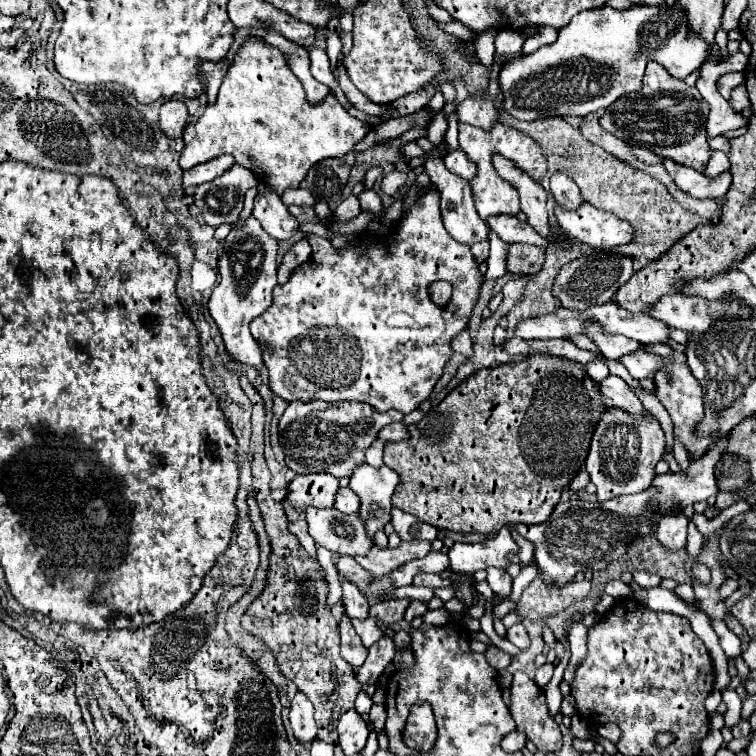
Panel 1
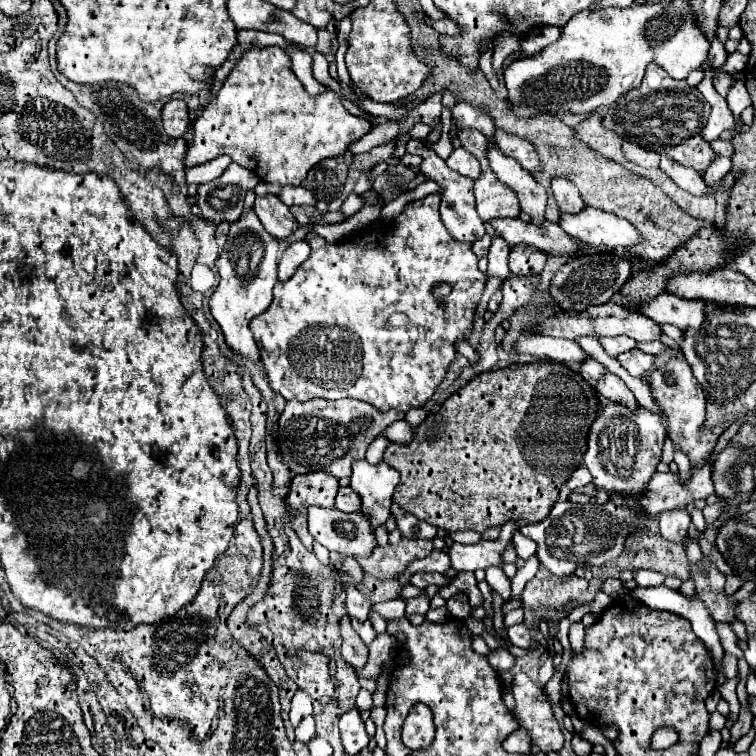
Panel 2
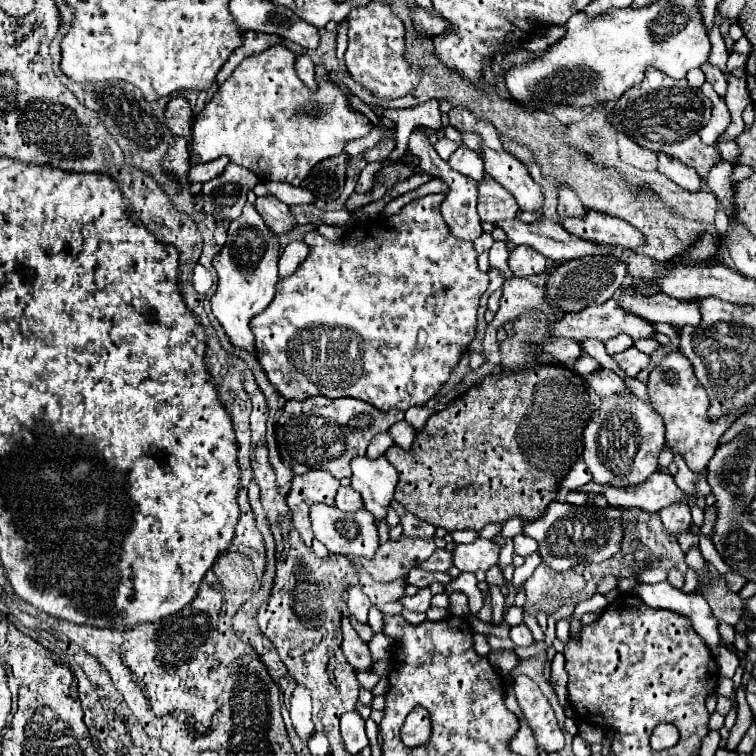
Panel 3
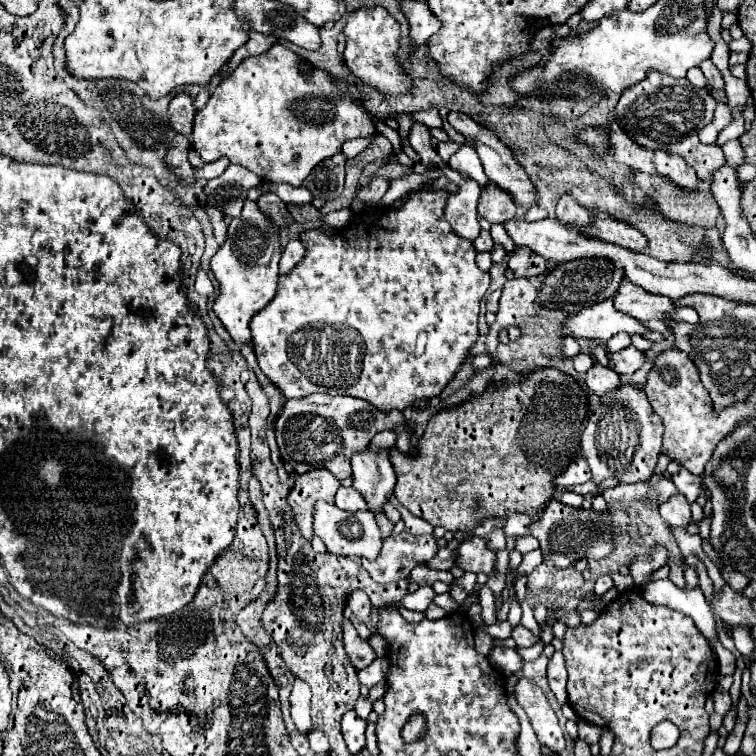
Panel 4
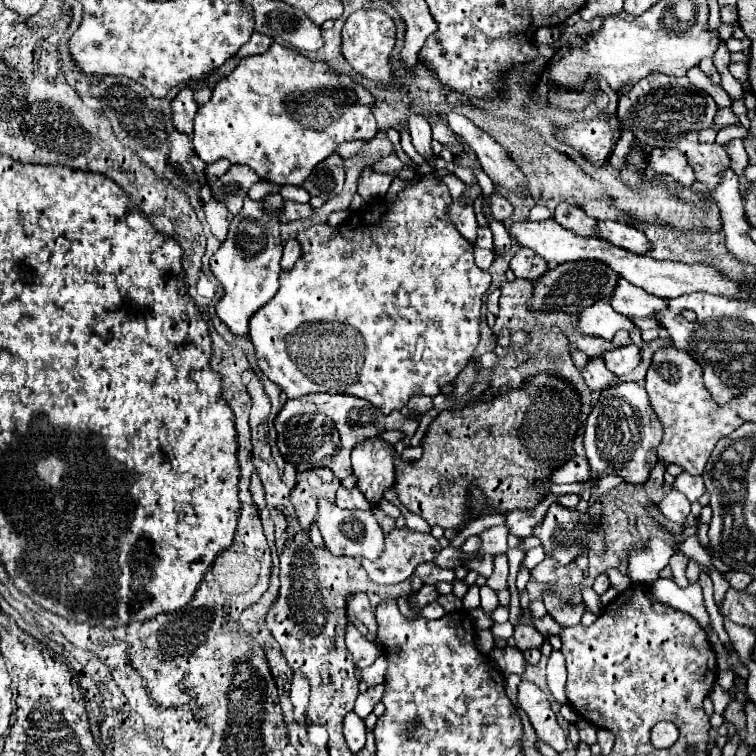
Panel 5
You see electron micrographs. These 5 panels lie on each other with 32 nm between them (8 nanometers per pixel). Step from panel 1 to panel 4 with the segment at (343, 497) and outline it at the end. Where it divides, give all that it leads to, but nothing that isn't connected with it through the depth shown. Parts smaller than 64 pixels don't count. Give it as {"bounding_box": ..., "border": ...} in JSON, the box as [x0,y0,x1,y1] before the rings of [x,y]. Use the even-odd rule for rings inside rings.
{"bounding_box":[336,486,366,510],"border":[[[340,486],[336,492],[336,506],[342,510],[366,510],[364,498],[354,490],[354,488],[344,488]]]}

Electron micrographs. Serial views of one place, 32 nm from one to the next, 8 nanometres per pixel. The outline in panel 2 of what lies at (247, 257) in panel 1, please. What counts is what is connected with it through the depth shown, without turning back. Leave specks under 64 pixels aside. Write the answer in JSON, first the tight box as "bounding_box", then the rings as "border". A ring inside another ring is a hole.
{"bounding_box":[210,210,278,364],"border":[[[252,210],[242,214],[240,220],[236,220],[230,226],[224,250],[216,260],[220,284],[210,296],[210,312],[214,320],[220,324],[230,350],[256,364],[260,362],[260,348],[248,324],[252,318],[262,314],[272,304],[272,288],[278,282],[276,266],[278,266],[278,240],[264,230],[264,226],[260,224],[260,220]]]}

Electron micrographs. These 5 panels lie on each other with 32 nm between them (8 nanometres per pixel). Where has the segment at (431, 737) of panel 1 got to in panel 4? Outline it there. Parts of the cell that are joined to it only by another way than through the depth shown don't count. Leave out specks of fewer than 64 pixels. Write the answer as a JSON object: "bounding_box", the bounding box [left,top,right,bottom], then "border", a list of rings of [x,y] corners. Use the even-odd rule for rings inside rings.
{"bounding_box":[402,714,424,742],"border":[[[412,714],[412,720],[406,722],[406,726],[402,728],[402,736],[404,742],[416,742],[424,738],[424,718],[420,714]]]}

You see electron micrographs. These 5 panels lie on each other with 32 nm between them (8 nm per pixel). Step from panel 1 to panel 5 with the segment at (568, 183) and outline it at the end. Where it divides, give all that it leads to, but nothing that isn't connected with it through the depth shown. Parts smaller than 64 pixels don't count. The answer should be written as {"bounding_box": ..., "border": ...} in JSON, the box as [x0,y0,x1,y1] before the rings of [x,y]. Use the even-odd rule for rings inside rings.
{"bounding_box":[554,200,596,236],"border":[[[562,200],[562,202],[556,206],[554,220],[556,220],[558,224],[562,224],[564,228],[574,230],[574,232],[580,234],[580,236],[596,236],[596,234],[594,234],[596,220],[590,218],[580,206],[576,206],[576,204],[572,204],[572,202]]]}

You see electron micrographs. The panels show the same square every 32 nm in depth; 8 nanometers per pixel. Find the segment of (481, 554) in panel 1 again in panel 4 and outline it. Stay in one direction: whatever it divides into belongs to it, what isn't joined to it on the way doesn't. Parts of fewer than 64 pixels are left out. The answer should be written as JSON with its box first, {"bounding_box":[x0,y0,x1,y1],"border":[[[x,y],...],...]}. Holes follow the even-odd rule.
{"bounding_box":[456,514,534,574],"border":[[[512,514],[506,518],[504,532],[506,532],[506,536],[524,536],[528,530],[528,524],[532,524],[532,522],[534,522],[534,518],[528,518],[524,514]],[[474,536],[470,542],[462,542],[456,550],[456,566],[464,572],[484,572],[490,574],[490,570],[496,564],[496,552],[484,544],[482,538]]]}

